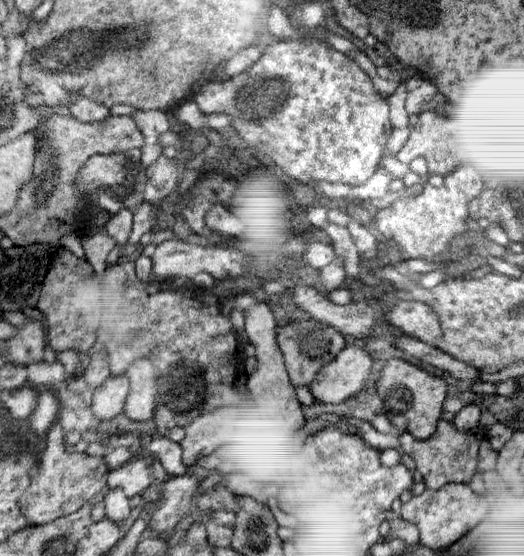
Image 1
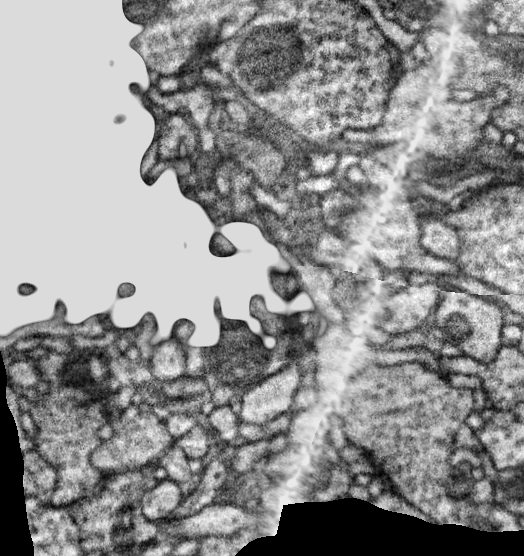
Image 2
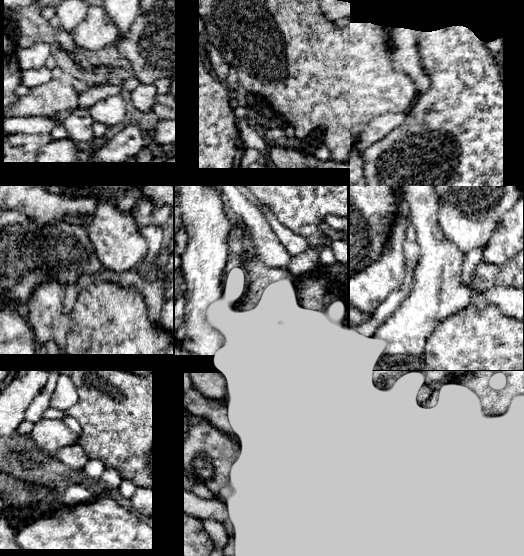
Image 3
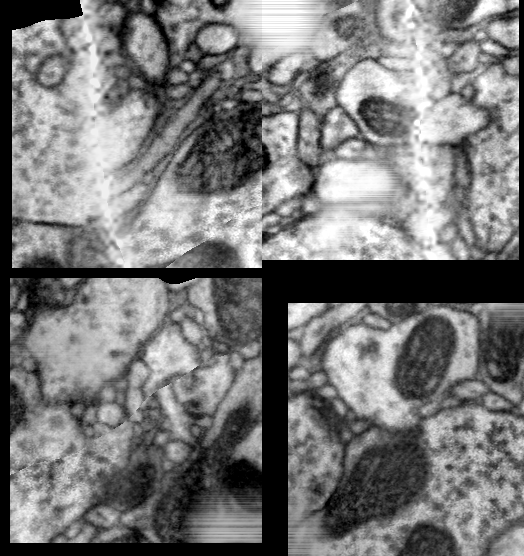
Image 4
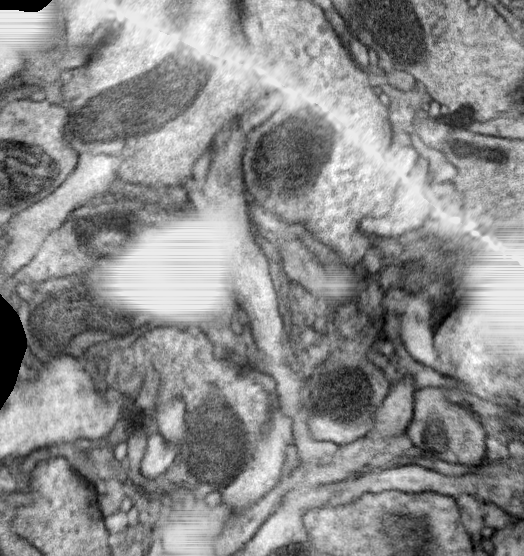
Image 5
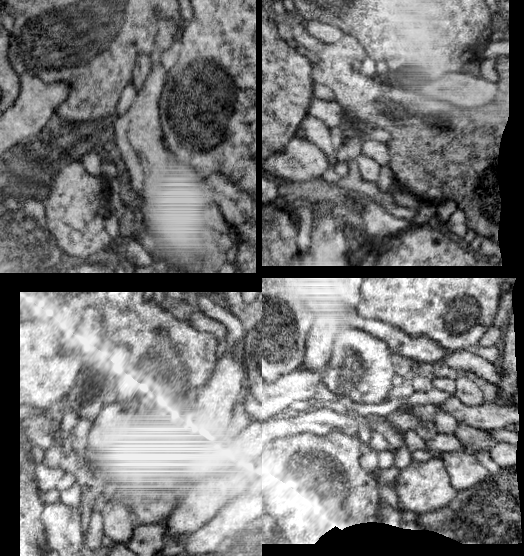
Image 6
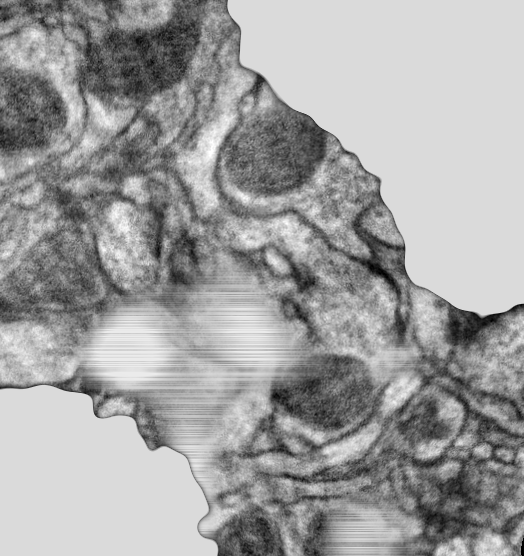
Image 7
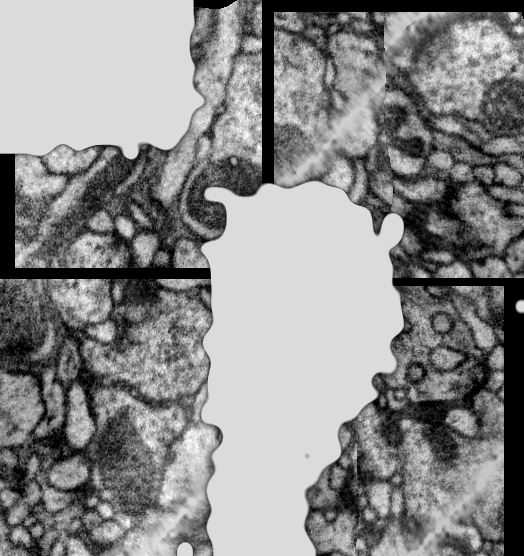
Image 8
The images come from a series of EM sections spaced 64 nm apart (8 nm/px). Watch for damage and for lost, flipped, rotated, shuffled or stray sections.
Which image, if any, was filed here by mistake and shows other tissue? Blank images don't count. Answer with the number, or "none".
4

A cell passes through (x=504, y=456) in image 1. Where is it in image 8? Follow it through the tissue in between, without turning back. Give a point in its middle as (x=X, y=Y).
(x=506, y=174)

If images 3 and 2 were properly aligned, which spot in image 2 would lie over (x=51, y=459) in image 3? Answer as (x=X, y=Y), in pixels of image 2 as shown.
(x=462, y=137)

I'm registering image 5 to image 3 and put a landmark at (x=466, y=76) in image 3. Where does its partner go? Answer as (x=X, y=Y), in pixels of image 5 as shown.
(x=312, y=48)

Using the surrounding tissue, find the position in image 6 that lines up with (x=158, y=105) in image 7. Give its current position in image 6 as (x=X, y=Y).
(x=98, y=68)

